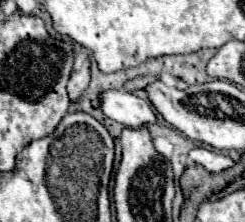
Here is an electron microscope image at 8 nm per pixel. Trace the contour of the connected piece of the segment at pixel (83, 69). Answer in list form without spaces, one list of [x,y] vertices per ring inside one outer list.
[[[85,59],[83,65],[77,71],[73,71],[73,75],[71,75],[69,83],[67,83],[67,91],[69,91],[71,101],[79,101],[83,97],[87,85],[89,85],[89,79],[91,79],[89,69],[91,69],[91,59]]]

